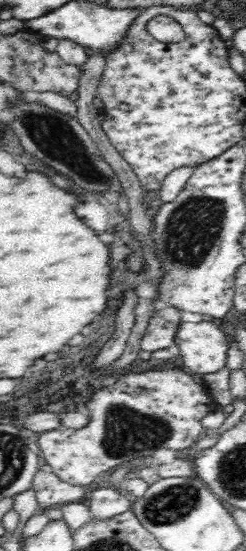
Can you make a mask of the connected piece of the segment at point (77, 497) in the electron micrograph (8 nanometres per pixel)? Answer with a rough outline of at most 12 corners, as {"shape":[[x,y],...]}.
{"shape":[[49,468],[33,484],[47,509],[85,501],[84,487],[62,481]]}

